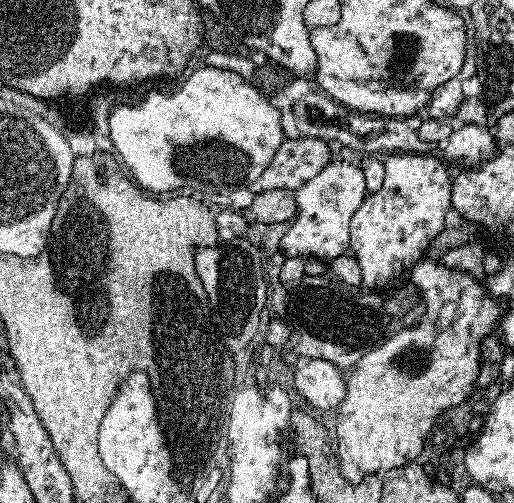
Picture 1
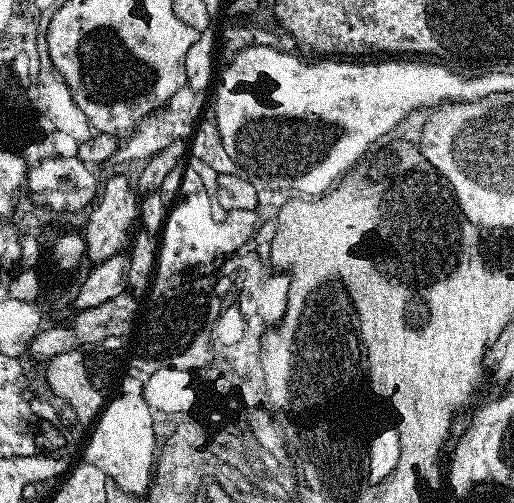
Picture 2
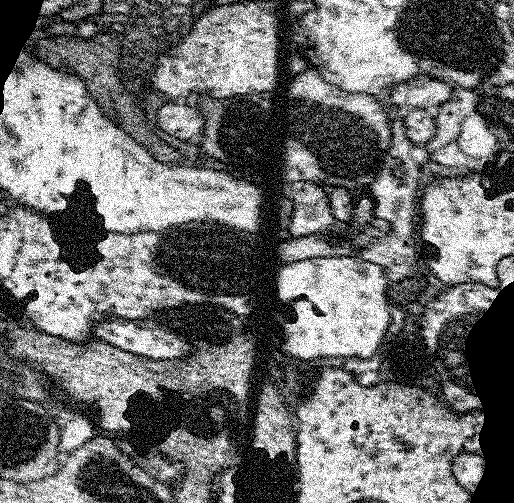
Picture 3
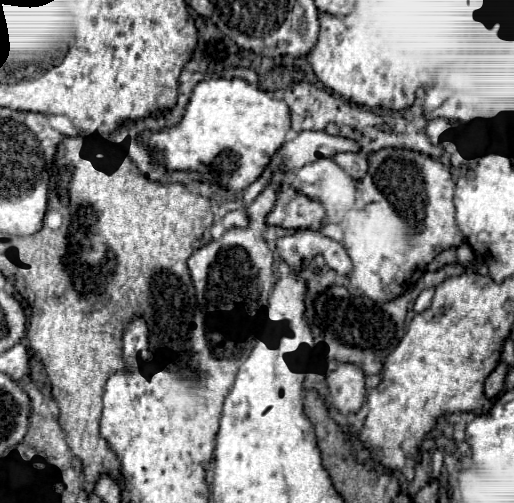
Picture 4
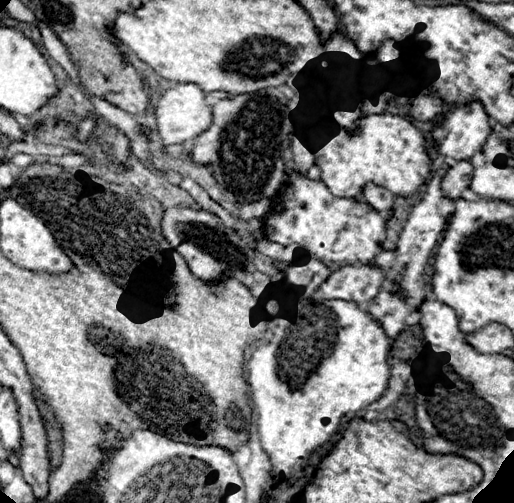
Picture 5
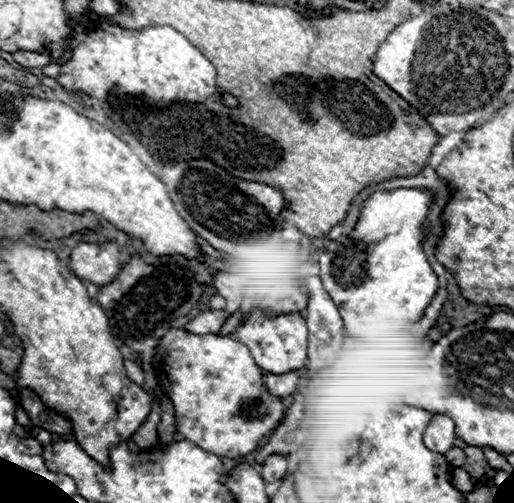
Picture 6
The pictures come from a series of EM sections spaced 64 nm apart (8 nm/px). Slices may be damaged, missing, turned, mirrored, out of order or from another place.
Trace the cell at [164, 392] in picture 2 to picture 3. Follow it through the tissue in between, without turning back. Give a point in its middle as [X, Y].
[181, 121]

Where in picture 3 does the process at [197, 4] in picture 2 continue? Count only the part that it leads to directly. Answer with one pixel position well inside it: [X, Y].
[511, 269]

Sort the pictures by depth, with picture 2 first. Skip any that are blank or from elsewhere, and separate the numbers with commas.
2, 5, 1, 6, 4, 3

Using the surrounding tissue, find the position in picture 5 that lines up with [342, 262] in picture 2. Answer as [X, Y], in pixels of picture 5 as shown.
[174, 313]

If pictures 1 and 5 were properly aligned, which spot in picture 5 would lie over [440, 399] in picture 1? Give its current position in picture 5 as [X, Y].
[253, 9]

